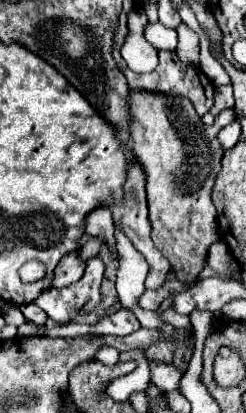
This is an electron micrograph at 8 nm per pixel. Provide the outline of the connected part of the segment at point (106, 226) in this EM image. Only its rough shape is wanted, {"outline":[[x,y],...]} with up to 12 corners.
{"outline":[[110,205],[96,207],[84,219],[86,233],[106,237],[116,249]]}

